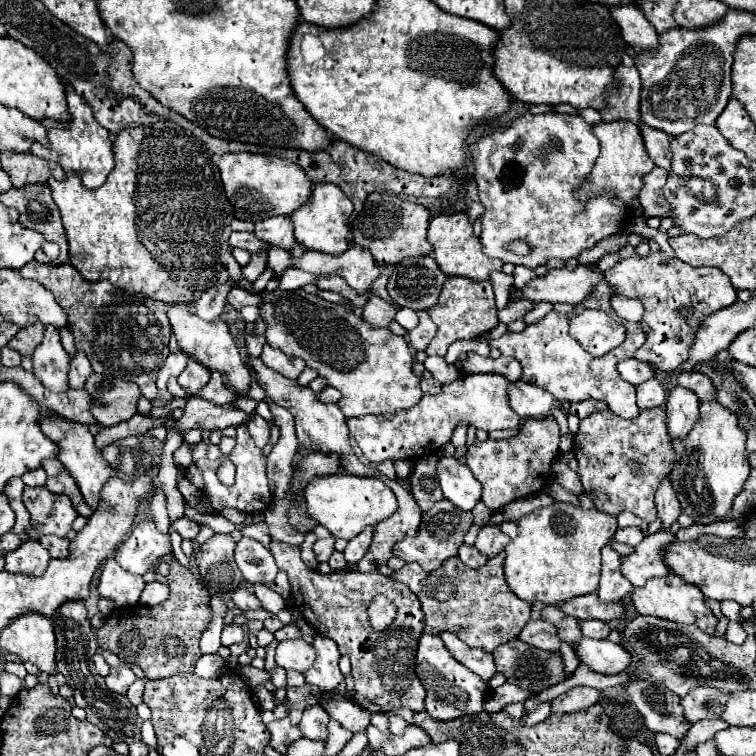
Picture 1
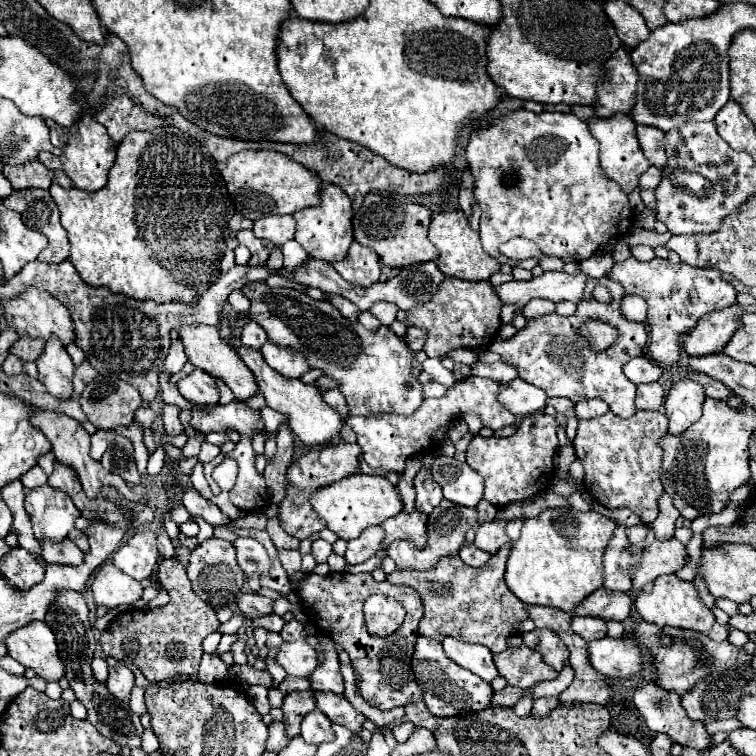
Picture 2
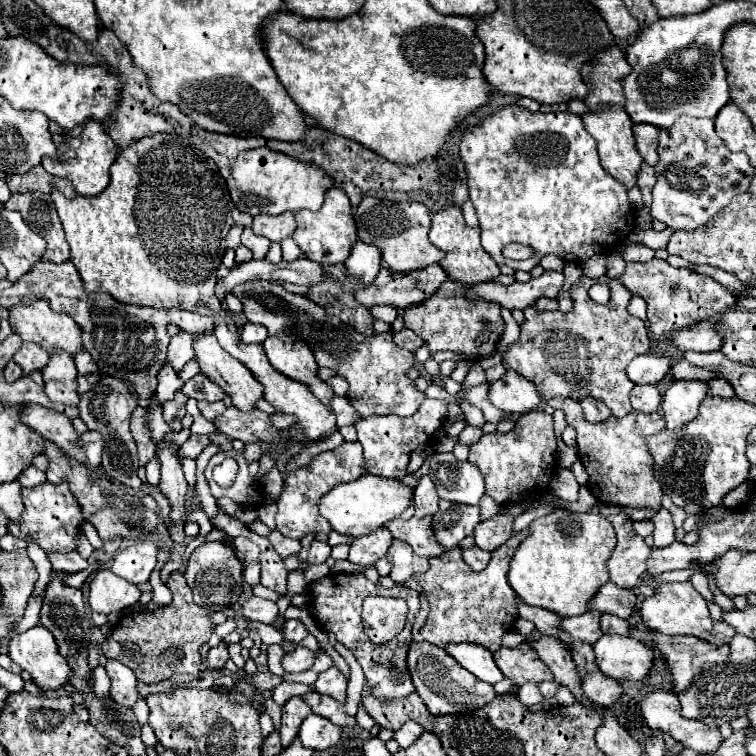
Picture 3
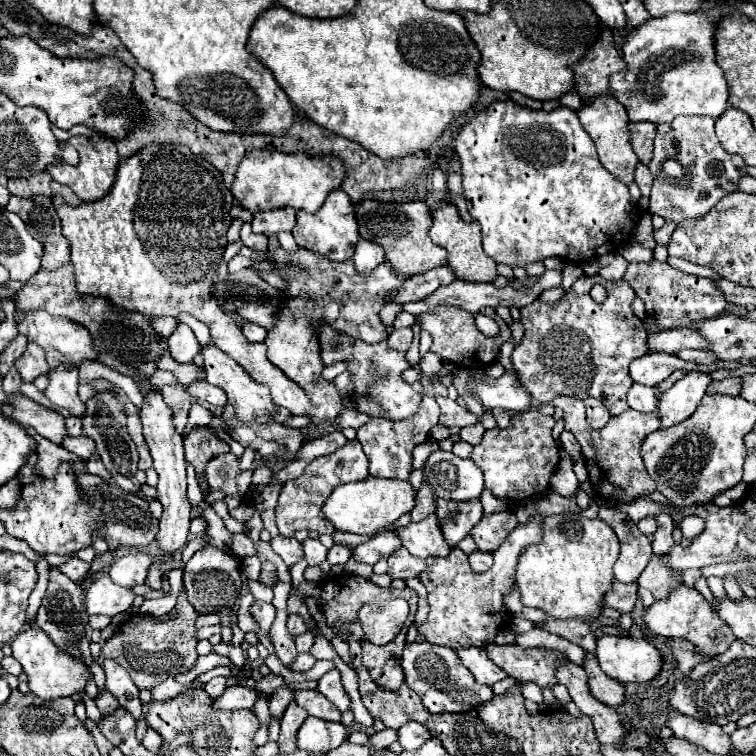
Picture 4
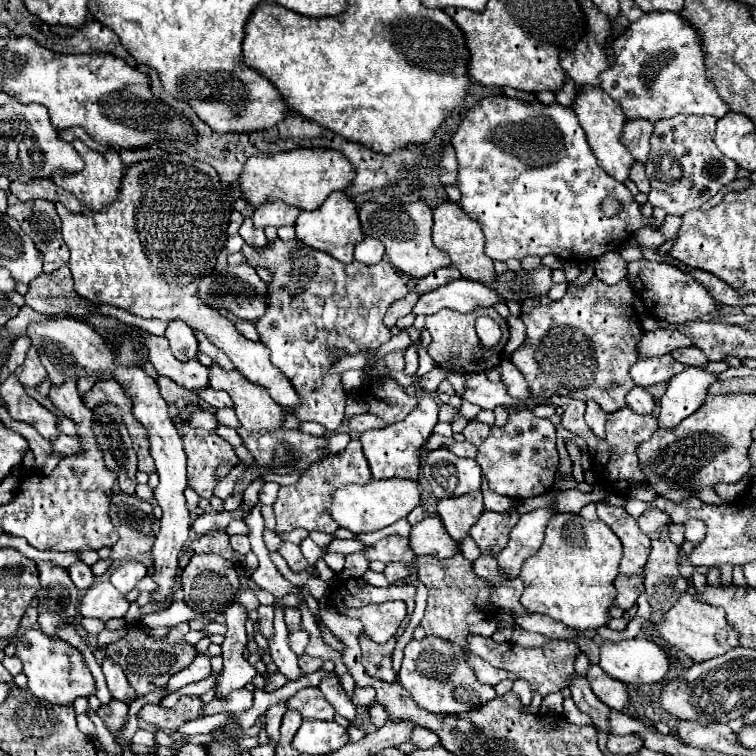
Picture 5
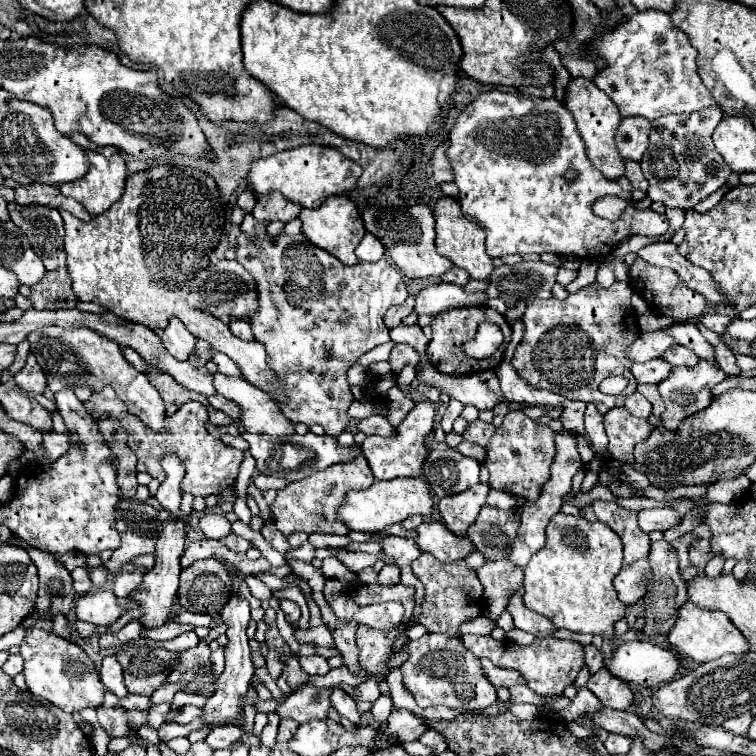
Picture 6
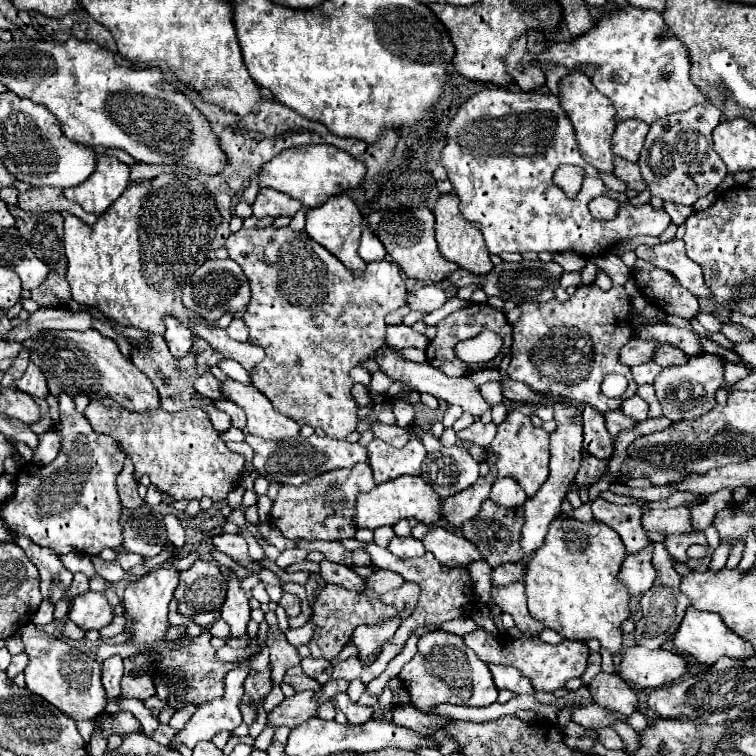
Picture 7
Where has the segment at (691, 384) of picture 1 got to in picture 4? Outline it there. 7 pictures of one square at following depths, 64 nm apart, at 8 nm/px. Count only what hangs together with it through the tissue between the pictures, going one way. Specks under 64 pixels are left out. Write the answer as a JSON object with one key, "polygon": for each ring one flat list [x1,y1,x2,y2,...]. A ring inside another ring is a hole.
{"polygon":[[724,378,720,382,712,382,708,386,708,394,730,394,730,396,738,396,740,394,740,378]]}

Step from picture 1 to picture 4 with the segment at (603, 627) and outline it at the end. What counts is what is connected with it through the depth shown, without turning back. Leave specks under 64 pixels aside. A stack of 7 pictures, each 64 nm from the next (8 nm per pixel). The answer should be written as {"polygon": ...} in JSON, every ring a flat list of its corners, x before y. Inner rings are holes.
{"polygon":[[548,616,544,622,536,622,534,626,578,644,586,652,596,652,596,636,590,632,590,624,582,620,556,620]]}

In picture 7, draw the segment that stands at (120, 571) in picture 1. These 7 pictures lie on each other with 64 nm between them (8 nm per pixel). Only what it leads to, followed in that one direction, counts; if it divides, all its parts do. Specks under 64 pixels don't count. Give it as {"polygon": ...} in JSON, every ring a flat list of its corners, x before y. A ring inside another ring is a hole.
{"polygon":[[86,592,72,600,68,618,76,622,82,630,100,630,112,622,114,614,104,594]]}

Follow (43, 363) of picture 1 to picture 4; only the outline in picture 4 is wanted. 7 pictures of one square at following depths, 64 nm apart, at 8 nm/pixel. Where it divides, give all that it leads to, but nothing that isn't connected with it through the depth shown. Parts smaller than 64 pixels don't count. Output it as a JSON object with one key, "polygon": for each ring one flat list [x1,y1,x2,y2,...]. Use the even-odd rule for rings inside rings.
{"polygon":[[58,366,56,370,48,372,50,384,46,388,46,398,52,402,52,406,66,408,72,416,82,418,84,416,84,404,78,398,78,370]]}

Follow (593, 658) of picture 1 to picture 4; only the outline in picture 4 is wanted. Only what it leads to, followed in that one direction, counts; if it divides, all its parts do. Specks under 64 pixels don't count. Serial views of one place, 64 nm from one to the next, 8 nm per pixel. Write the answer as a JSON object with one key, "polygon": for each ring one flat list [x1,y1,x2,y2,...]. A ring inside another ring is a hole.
{"polygon":[[602,636,598,640,596,658,600,668,622,684,650,682,664,664,658,648,642,638]]}

